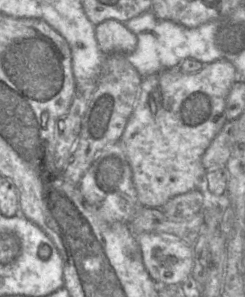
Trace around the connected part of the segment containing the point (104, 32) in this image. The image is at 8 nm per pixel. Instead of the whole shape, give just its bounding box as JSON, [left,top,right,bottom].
[95,19,137,55]

